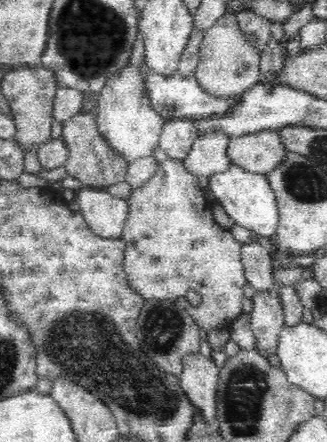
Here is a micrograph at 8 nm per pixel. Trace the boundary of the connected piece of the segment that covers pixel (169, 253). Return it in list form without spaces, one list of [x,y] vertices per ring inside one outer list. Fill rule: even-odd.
[[[168,157],[161,162],[156,174],[142,188],[133,190],[127,201],[129,216],[121,237],[126,243],[126,280],[144,300],[169,300],[184,307],[195,318],[198,327],[205,331],[213,328],[228,330],[242,314],[247,278],[241,262],[241,244],[229,229],[216,224],[213,212],[206,208],[206,203],[198,177],[186,168],[183,161]],[[190,290],[200,294],[201,303],[198,306],[192,306],[186,299],[186,293]]]

